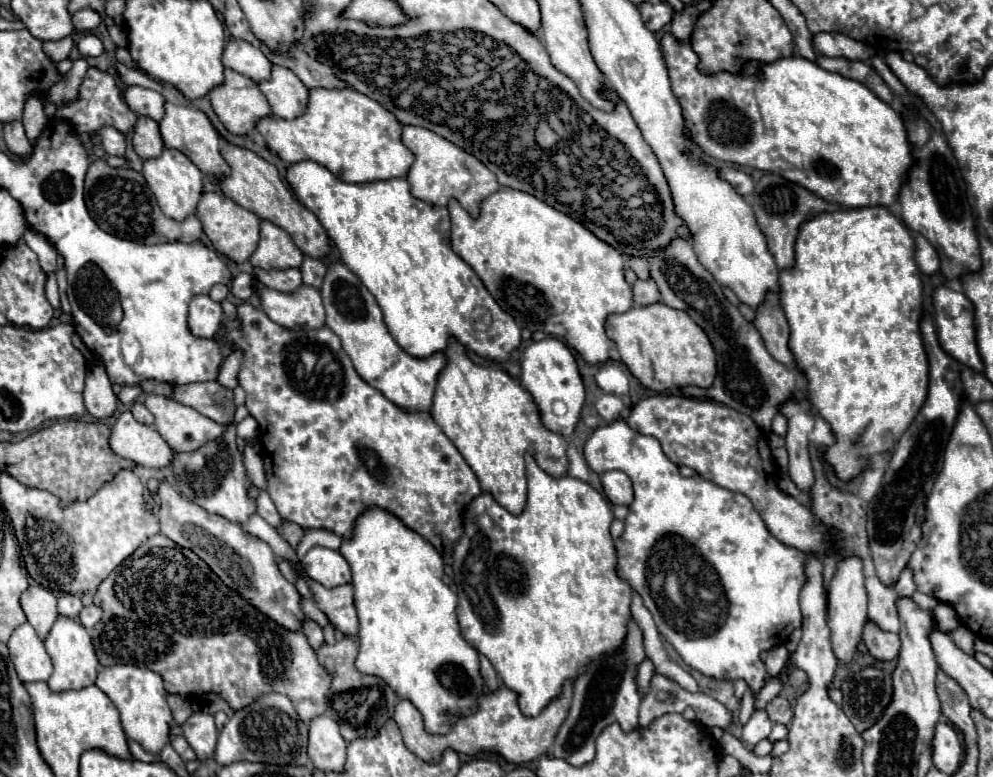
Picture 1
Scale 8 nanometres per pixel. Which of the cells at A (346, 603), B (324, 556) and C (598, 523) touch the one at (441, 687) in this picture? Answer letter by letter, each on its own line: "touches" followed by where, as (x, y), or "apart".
A: touches (356, 610)
B: touches (348, 564)
C: touches (460, 627)

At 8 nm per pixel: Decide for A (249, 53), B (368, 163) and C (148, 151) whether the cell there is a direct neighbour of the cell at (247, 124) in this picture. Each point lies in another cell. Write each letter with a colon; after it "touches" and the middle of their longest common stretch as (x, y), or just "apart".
A: touches (242, 74)
B: touches (261, 118)
C: apart

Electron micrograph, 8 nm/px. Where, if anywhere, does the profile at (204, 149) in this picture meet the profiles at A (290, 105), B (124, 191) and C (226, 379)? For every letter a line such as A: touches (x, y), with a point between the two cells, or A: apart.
A: apart
B: apart
C: apart

